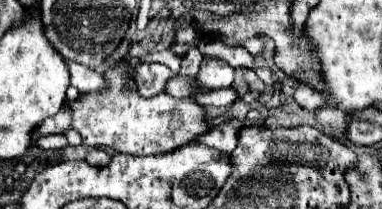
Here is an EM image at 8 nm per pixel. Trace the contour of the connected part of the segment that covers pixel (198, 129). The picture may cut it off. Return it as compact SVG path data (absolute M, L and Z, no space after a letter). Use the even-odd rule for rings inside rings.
M132 67L116 69L104 73L110 83L106 93L88 93L72 103L72 127L82 135L84 145L114 149L118 153L144 157L144 155L164 155L176 151L178 147L190 145L200 135L208 131L208 119L204 107L192 99L174 99L168 93L160 93L152 99L138 95Z

